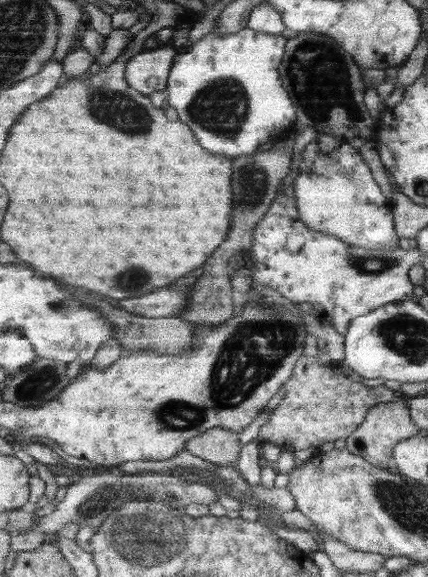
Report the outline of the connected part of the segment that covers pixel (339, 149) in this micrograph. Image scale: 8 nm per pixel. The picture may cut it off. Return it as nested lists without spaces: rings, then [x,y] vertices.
[[[318,134],[315,141],[307,145],[302,155],[298,175],[294,179],[294,189],[295,195],[298,196],[302,221],[305,221],[306,226],[320,230],[320,232],[334,234],[334,236],[342,238],[343,242],[359,248],[390,251],[399,247],[400,237],[395,230],[391,206],[372,178],[370,168],[357,149],[330,134]]]

